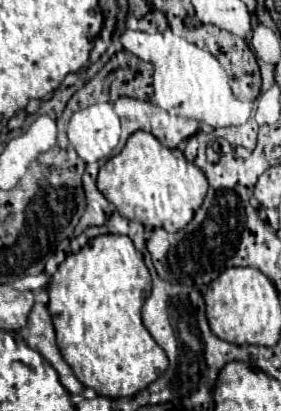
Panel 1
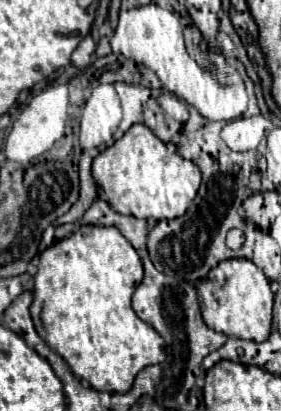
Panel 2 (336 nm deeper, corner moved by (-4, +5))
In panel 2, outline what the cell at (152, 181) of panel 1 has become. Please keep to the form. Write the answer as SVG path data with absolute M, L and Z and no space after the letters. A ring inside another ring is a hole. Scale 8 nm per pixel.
M133 124L111 148L103 150L93 160L93 178L101 196L115 212L155 220L183 216L201 184L199 168L177 152L169 152L165 142L161 142L145 124Z

